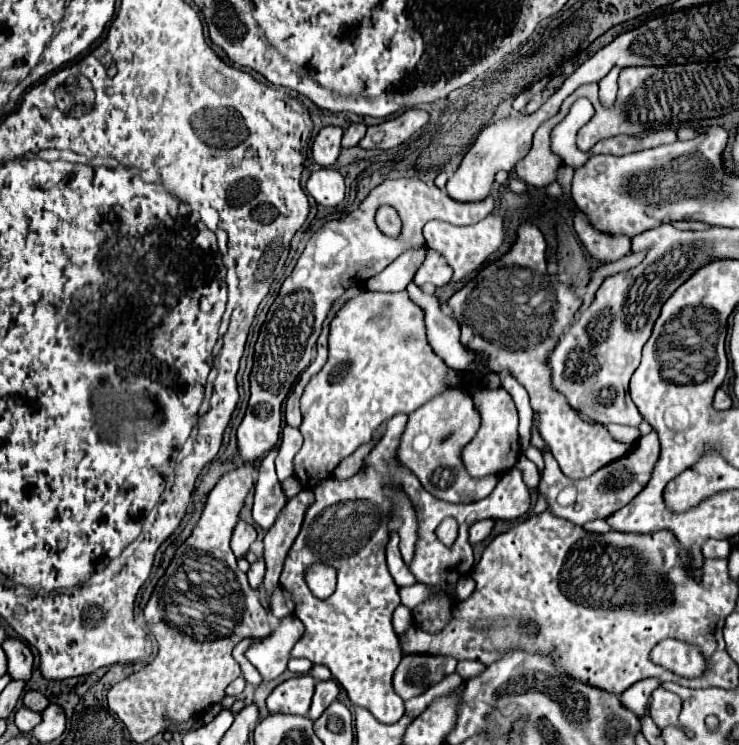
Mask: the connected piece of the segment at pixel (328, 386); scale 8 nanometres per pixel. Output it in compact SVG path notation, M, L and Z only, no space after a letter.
M362 291L360 295L348 299L336 313L336 317L330 321L330 335L328 335L328 345L330 345L330 355L328 355L328 361L326 365L322 367L322 371L318 375L312 377L312 381L306 385L306 391L302 395L302 425L300 425L300 433L304 435L304 445L302 449L296 453L294 457L294 475L298 477L302 489L312 489L318 481L326 479L332 475L332 471L336 469L336 465L352 455L360 445L368 443L372 439L372 433L376 431L376 427L388 419L392 419L396 413L412 413L414 409L418 409L420 405L424 405L428 399L432 399L434 395L450 389L444 385L444 377L446 377L446 365L444 361L430 349L428 341L426 341L426 327L422 325L422 311L418 309L418 305L414 305L408 297L406 297L406 291L400 291L400 293L378 293L378 291Z

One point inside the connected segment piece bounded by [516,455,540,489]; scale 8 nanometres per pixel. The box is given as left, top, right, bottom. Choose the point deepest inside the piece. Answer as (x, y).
(529, 472)

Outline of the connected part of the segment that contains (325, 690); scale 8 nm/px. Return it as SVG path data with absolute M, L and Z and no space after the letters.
M330 679L330 681L318 681L308 717L310 717L312 721L316 721L316 719L324 713L324 709L326 709L336 697L338 697L338 683L336 683L336 681L332 681L332 679Z

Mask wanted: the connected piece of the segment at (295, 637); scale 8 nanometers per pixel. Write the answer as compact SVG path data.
M288 615L266 639L248 649L246 657L258 669L264 683L276 679L287 669L290 651L304 635L304 630L302 621L298 621L294 615Z

